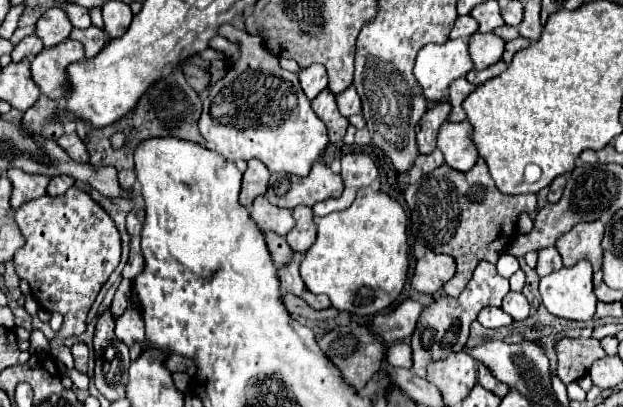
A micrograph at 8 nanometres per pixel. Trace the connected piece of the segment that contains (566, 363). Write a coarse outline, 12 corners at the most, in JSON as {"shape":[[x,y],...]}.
{"shape":[[598,339],[556,343],[558,377],[584,377],[606,353]]}

